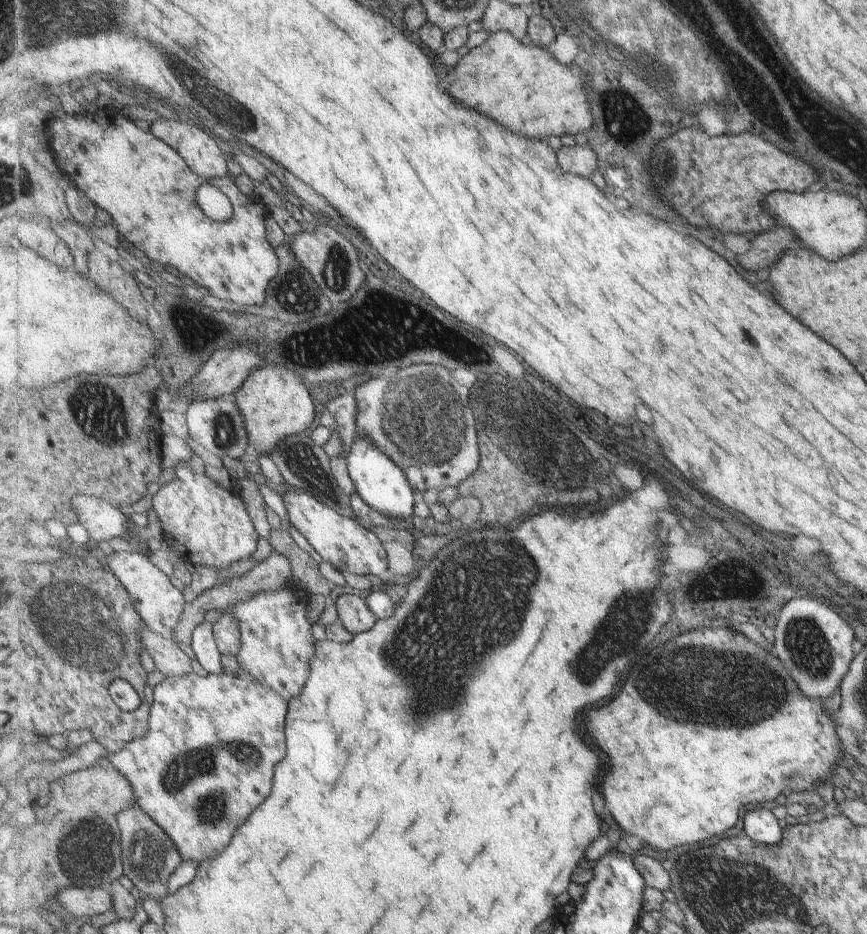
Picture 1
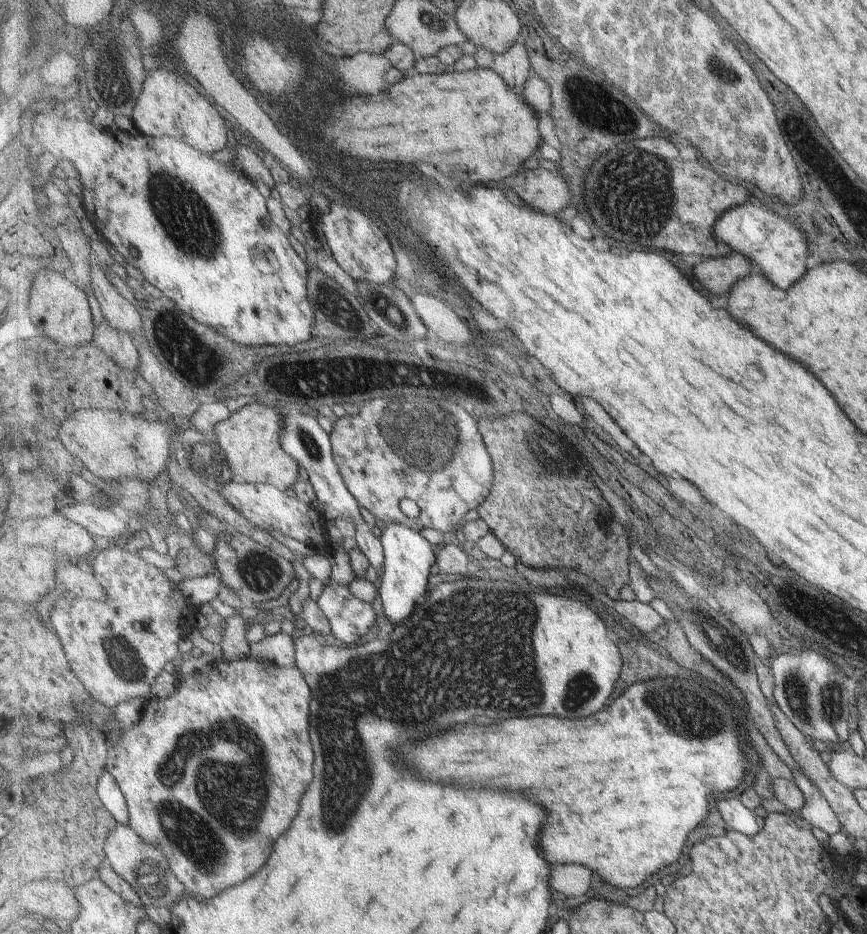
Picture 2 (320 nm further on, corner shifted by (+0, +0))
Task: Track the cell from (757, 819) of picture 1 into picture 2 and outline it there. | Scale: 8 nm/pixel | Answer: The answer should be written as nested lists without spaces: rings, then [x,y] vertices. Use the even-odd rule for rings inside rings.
[[[726,795],[725,798],[718,800],[717,807],[720,816],[722,816],[722,818],[725,820],[729,830],[738,831],[743,835],[748,836],[754,836],[759,831],[759,827],[756,823],[752,810],[746,808],[738,797],[731,798],[729,795]]]

